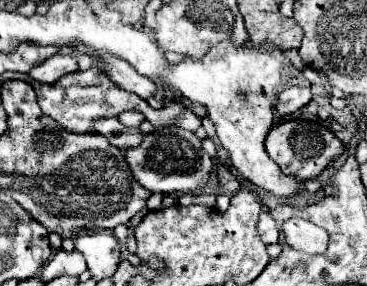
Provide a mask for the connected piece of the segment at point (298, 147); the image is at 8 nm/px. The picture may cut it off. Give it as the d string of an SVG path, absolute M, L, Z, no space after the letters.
M295 119L295 121L283 121L271 127L271 131L265 137L265 151L281 167L285 175L293 175L297 179L307 181L317 177L335 157L343 153L343 143L321 123Z

